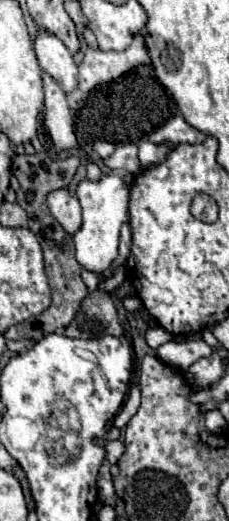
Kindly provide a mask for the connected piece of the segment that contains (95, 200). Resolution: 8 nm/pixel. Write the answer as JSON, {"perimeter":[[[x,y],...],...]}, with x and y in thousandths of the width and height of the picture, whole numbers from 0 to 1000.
{"perimeter":[[[459,336],[432,351],[354,347],[336,363],[336,382],[362,397],[362,428],[354,440],[319,451],[328,466],[328,493],[354,512],[450,528],[485,512],[485,501],[511,493],[511,470],[520,470],[520,440],[563,420],[555,390],[563,390],[563,359],[537,351],[520,336]]]}

